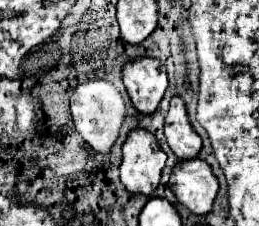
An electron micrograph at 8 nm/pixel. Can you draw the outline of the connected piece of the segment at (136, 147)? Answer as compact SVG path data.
M144 128L130 130L122 150L124 150L124 160L120 166L122 184L132 194L152 196L156 192L166 162L166 154L160 148L156 136Z

